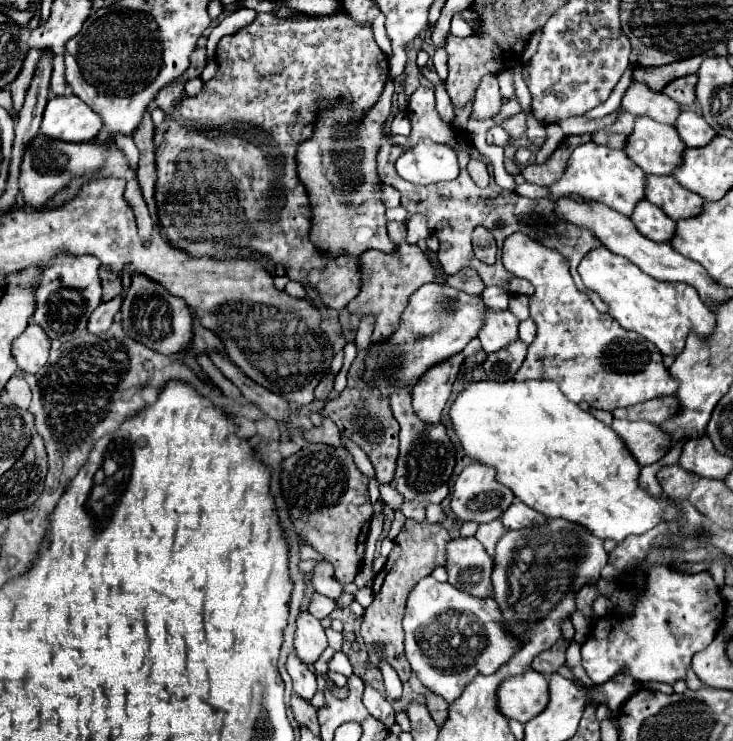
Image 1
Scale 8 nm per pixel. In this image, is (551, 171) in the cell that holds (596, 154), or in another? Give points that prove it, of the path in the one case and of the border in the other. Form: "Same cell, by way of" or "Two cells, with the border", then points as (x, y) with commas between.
Two cells, with the border (526, 182), (538, 186), (550, 186), (550, 184), (555, 183), (555, 181), (562, 177), (562, 172), (565, 172), (567, 161), (574, 148), (592, 140)

